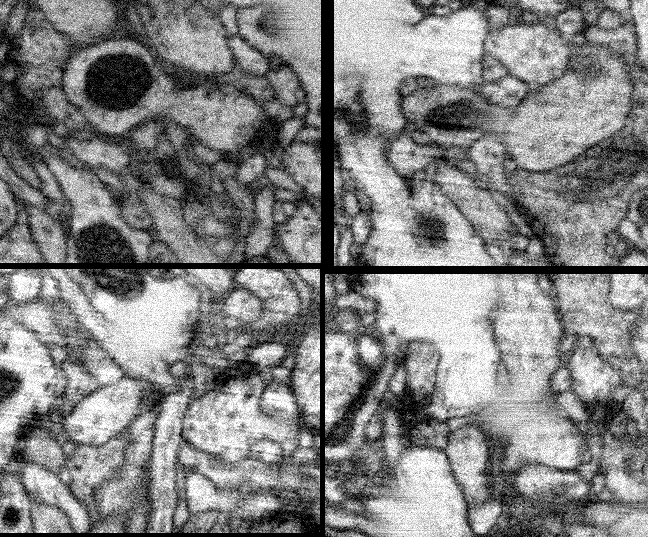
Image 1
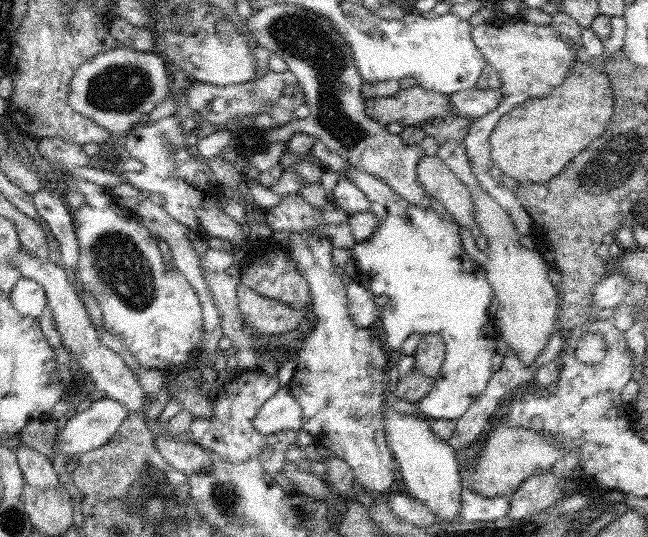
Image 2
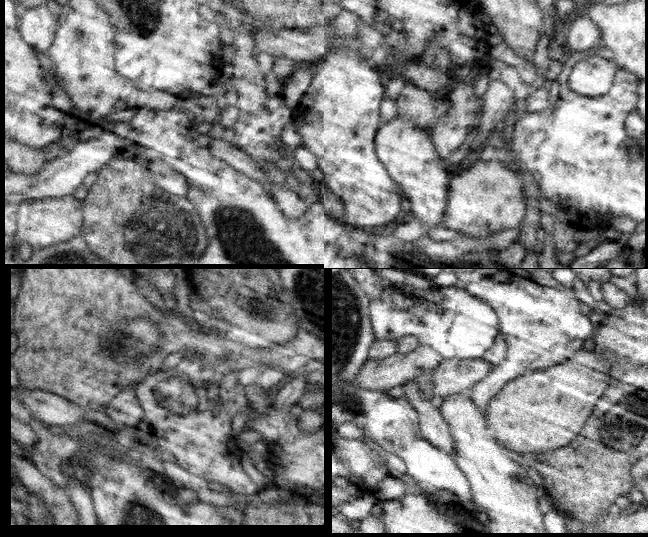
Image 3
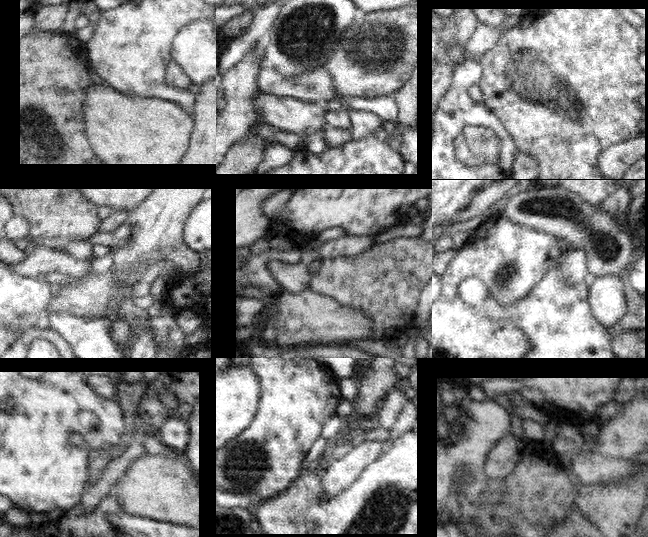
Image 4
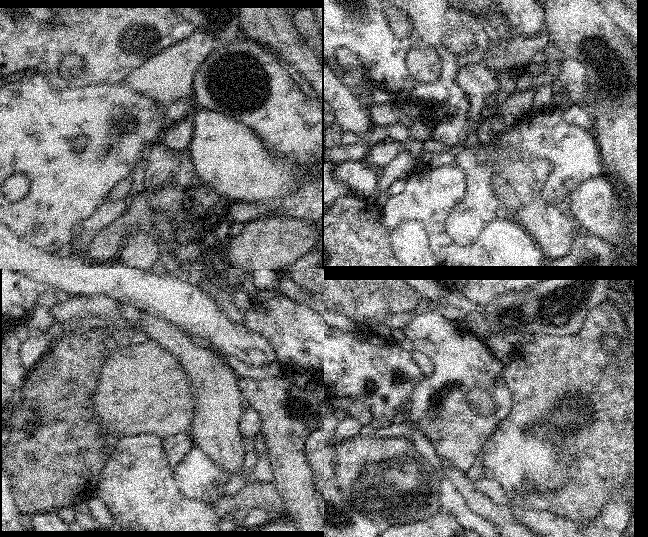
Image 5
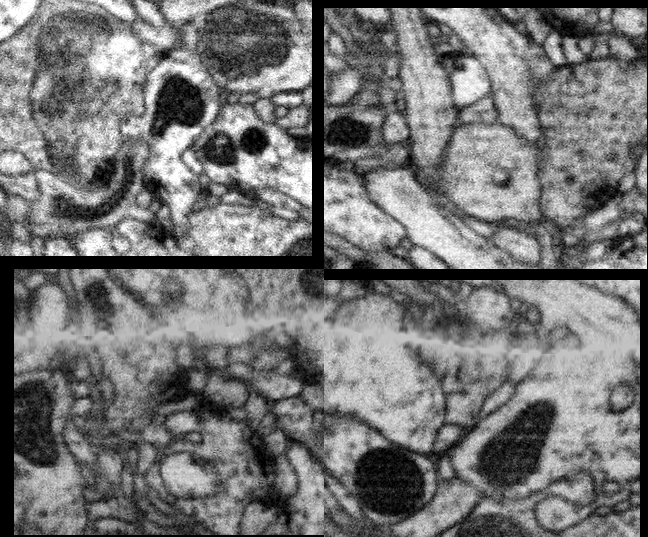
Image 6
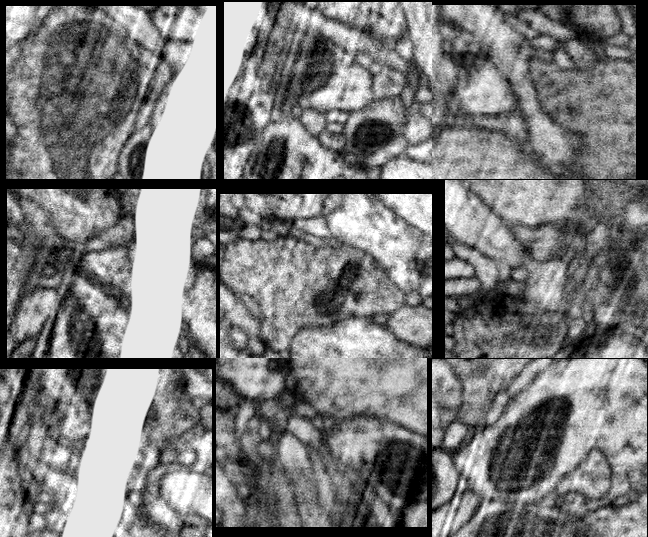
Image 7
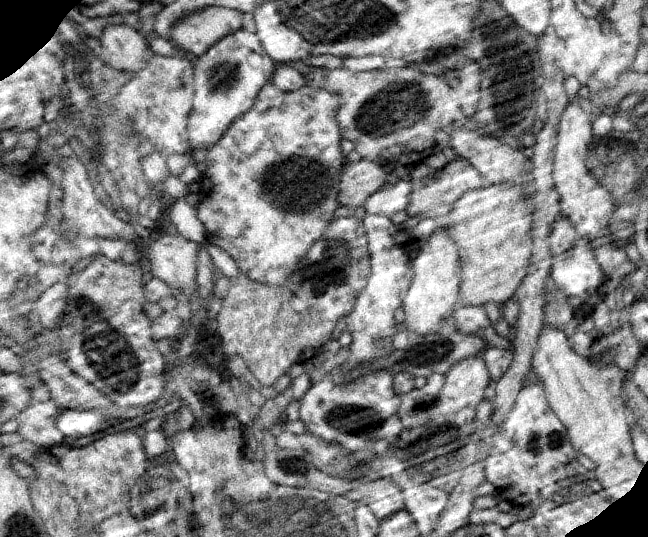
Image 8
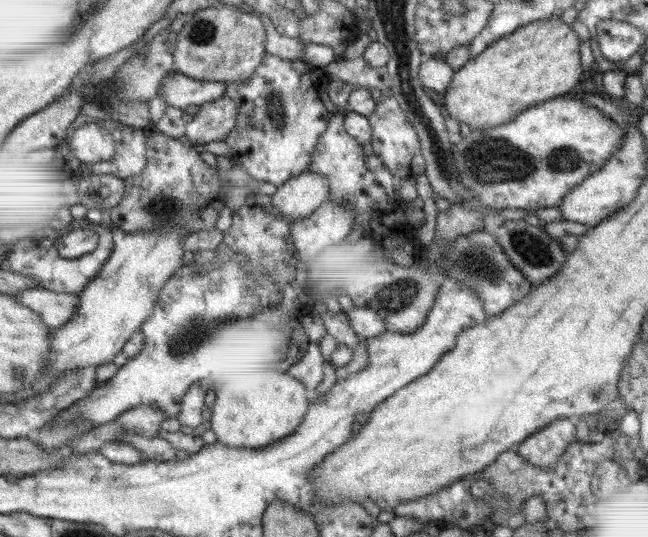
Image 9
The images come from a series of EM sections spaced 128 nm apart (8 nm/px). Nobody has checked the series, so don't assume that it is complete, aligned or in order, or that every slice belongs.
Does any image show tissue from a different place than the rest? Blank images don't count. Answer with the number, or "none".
9

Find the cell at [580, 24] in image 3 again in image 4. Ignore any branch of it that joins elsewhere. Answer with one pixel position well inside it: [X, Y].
[92, 342]

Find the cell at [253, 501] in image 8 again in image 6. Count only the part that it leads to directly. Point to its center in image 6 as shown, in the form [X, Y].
[60, 89]

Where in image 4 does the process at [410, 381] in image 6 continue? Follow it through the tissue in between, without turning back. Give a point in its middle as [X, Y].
[224, 405]

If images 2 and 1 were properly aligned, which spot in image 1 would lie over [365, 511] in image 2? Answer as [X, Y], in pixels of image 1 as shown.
[365, 516]

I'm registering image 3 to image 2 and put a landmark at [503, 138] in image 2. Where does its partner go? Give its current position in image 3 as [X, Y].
[510, 402]

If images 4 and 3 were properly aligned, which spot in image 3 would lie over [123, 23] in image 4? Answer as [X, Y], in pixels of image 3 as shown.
[550, 303]

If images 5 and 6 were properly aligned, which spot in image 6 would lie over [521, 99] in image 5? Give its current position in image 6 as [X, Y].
[123, 410]

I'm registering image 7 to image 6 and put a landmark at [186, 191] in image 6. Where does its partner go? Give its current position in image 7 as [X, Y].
[238, 227]

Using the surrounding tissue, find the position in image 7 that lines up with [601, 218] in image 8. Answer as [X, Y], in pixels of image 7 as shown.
[568, 121]

